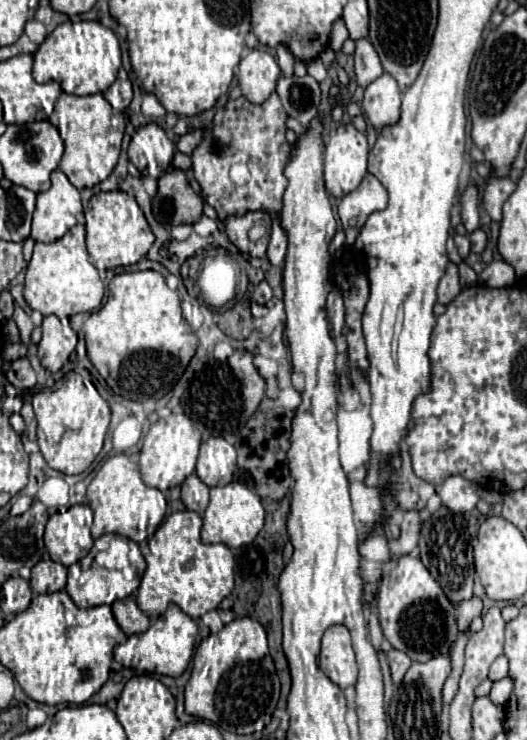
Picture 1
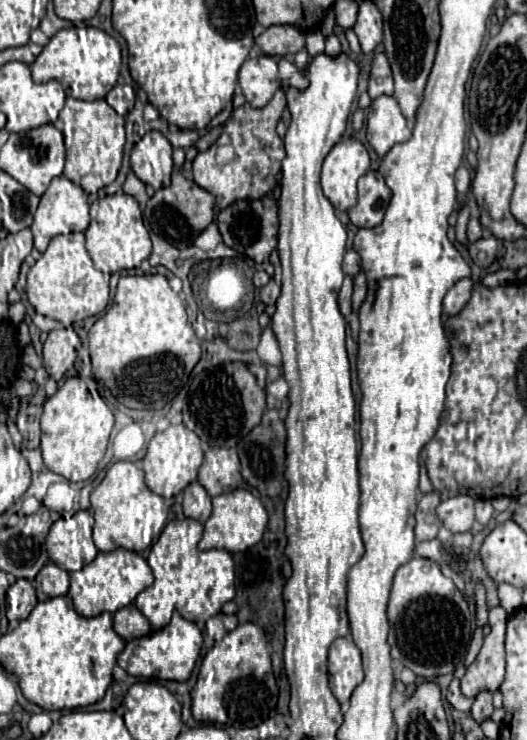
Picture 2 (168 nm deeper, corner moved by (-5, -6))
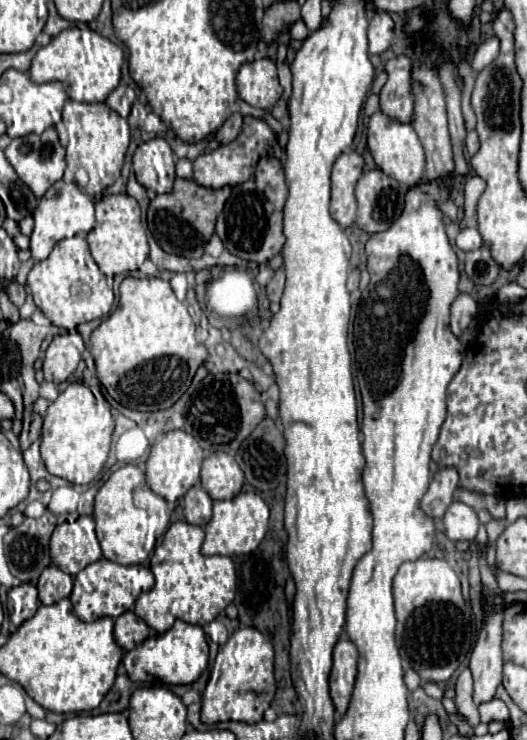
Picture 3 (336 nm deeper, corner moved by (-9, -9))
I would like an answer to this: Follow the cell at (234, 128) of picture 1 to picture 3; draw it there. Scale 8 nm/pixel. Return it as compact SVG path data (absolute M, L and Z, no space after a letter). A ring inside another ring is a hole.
M244 117L244 125L236 141L222 145L210 153L200 155L194 161L194 181L202 187L212 187L212 189L222 189L222 187L236 187L248 179L252 179L252 173L256 169L256 161L260 157L270 155L272 145L276 145L276 133L270 129L270 125L260 119L260 117Z

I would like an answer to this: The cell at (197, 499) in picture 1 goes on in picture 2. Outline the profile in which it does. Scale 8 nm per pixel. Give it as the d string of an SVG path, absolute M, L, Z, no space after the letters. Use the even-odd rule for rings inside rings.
M192 482L184 490L184 516L204 524L210 518L210 512L212 512L212 504L208 492L198 482Z

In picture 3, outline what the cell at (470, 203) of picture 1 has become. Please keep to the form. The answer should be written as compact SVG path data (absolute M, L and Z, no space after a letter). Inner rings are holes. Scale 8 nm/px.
M462 229L456 237L456 245L462 249L462 251L474 251L474 249L480 249L482 247L482 237L478 233L478 229Z

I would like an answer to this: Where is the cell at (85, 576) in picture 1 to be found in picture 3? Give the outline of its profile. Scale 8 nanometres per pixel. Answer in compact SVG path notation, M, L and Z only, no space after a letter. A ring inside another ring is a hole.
M100 559L86 569L82 569L74 577L74 591L70 595L70 601L74 605L76 615L82 621L96 621L100 617L112 617L116 619L118 615L130 611L134 607L134 601L138 599L140 593L150 591L154 587L154 575L148 567L144 565L120 565L108 559Z

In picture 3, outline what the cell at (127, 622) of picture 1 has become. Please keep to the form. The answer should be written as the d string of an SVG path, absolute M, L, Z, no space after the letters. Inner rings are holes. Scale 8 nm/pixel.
M126 611L122 613L116 623L114 623L114 639L116 643L128 651L128 649L134 649L136 645L140 645L140 641L144 641L146 637L150 635L150 627L140 619L136 617L134 611Z

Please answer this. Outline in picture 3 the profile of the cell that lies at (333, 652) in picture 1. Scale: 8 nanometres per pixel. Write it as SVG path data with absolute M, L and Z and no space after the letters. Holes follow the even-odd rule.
M338 641L334 647L334 665L330 673L330 695L340 715L346 713L358 669L358 649L352 641Z

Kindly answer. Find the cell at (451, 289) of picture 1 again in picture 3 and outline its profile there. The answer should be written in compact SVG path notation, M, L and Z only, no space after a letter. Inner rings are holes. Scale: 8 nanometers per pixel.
M460 293L450 309L452 333L458 337L472 323L472 319L476 319L476 315L478 315L478 303L474 301L474 297L468 293Z

